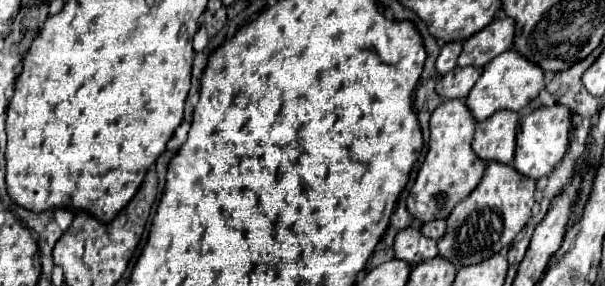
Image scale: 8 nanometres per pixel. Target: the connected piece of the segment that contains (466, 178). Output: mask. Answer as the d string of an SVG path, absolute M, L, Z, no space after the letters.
M464 100L442 102L430 118L430 146L428 154L418 170L416 182L410 190L408 212L420 222L432 222L438 218L448 218L458 202L462 202L480 184L486 162L478 158L472 150L476 120Z

